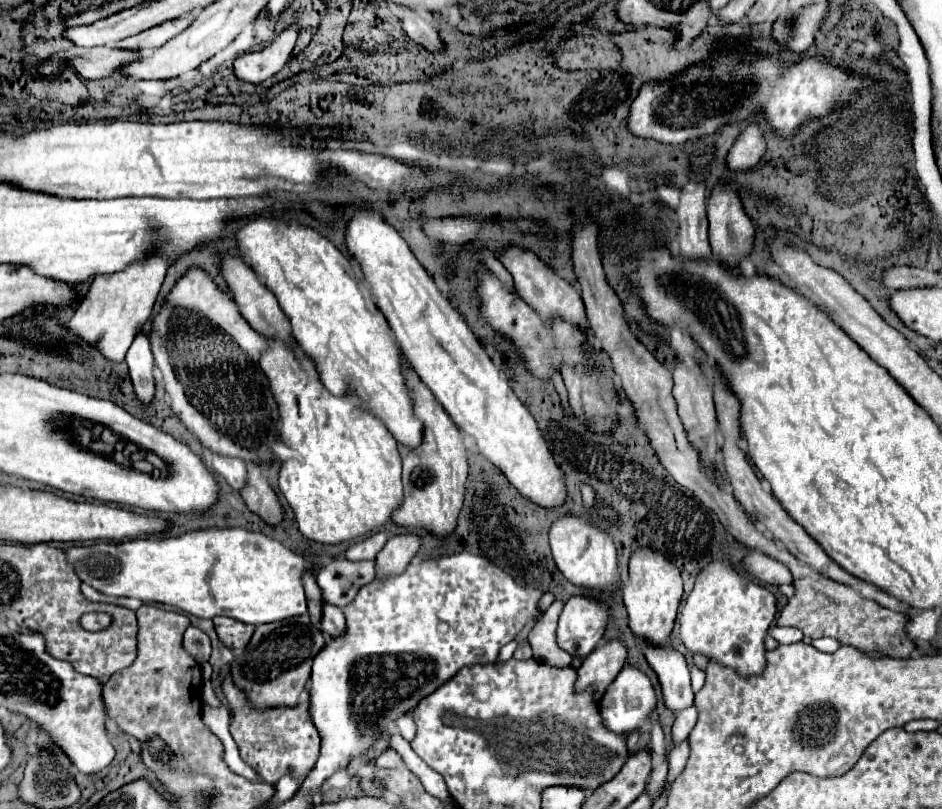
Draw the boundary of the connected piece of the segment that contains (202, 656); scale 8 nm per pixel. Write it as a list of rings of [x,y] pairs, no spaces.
[[[190,625],[184,632],[184,648],[196,658],[196,662],[208,662],[210,658],[210,638],[200,628]]]

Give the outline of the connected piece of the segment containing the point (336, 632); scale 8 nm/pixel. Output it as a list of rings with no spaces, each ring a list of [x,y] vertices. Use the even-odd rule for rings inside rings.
[[[324,602],[324,618],[322,618],[322,632],[326,632],[330,638],[338,638],[346,632],[346,618],[340,608],[328,606]]]

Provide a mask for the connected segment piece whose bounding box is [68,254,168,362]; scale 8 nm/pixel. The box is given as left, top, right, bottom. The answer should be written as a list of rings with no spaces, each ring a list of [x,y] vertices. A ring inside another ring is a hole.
[[[154,254],[140,262],[128,264],[120,272],[98,274],[88,294],[80,302],[80,308],[76,310],[74,318],[68,322],[70,332],[74,332],[76,336],[80,336],[82,340],[90,344],[96,344],[108,360],[122,362],[128,346],[132,344],[132,338],[152,314],[156,296],[166,276],[166,270],[168,270],[166,256]]]

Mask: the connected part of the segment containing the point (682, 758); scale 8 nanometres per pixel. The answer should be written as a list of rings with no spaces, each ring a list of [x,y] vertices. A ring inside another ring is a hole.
[[[686,738],[686,740],[682,740],[680,744],[676,744],[674,750],[672,750],[670,756],[668,756],[668,758],[670,758],[670,760],[668,760],[668,764],[670,764],[668,782],[674,782],[676,776],[684,770],[686,760],[688,760],[688,754],[690,754],[690,744],[688,744],[688,738]]]

